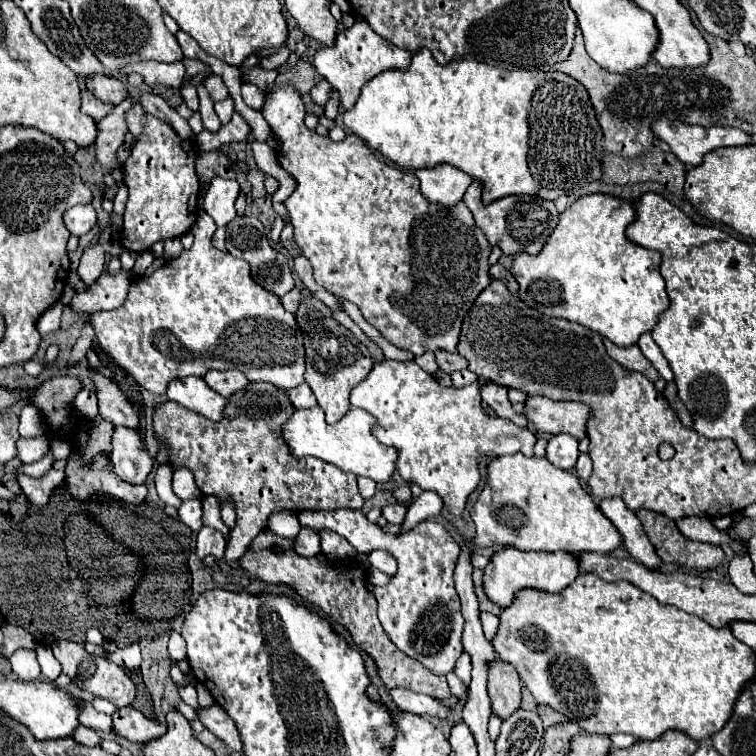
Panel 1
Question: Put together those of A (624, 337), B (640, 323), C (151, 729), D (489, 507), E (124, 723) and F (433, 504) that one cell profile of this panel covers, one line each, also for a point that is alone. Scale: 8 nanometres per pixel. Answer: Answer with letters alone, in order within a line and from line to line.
A B
C E
D
F

